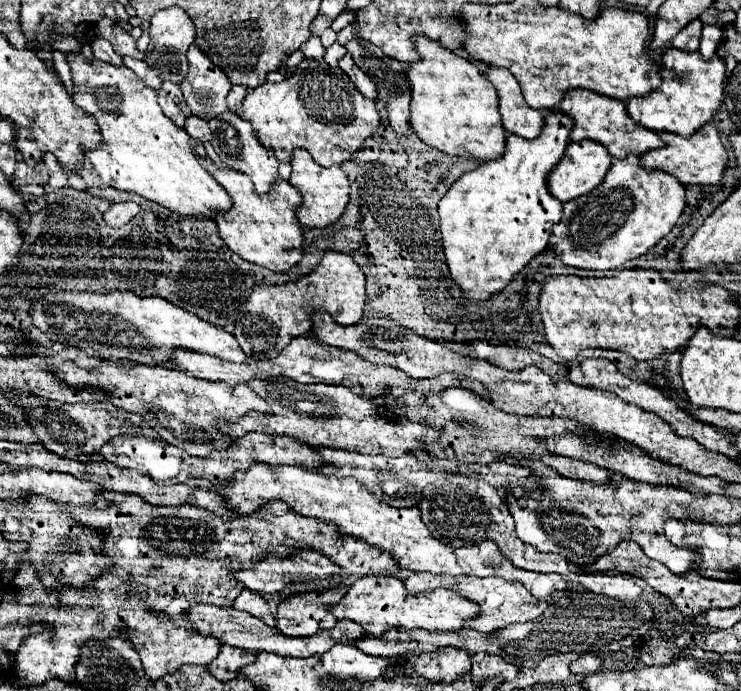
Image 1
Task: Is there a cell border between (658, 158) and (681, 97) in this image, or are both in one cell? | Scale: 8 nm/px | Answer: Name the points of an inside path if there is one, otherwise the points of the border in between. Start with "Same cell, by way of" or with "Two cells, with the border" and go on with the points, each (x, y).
Two cells, with the border (659, 132), (671, 132), (680, 135), (682, 138), (689, 138), (696, 134), (696, 132), (699, 131), (701, 127), (704, 127), (707, 123), (713, 122)

